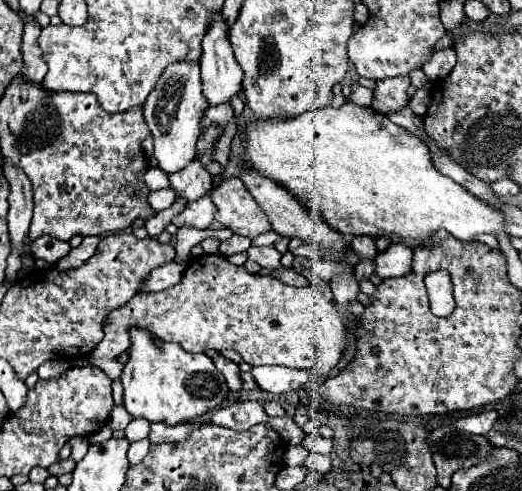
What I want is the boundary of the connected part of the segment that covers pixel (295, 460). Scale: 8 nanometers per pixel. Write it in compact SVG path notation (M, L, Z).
M297 444L297 446L289 446L287 452L285 452L285 464L287 466L301 466L307 458L309 450L303 446L303 444Z

